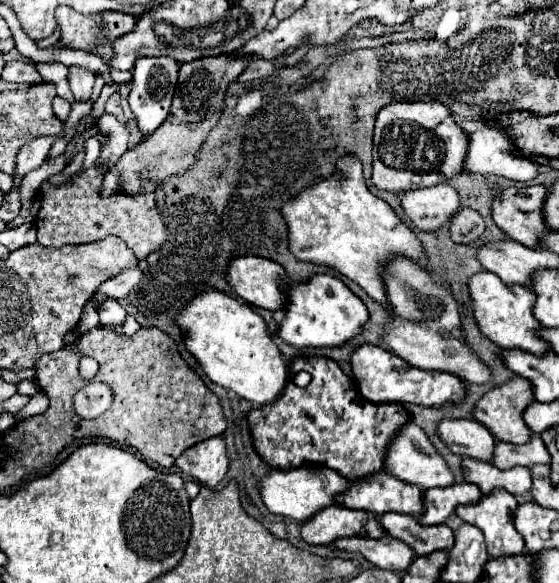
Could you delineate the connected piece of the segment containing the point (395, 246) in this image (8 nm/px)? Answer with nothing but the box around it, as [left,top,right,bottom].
[281,154,429,312]

